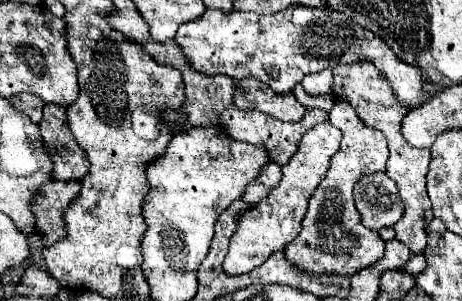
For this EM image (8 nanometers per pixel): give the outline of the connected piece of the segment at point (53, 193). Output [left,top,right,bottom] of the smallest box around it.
[34,180,80,246]

